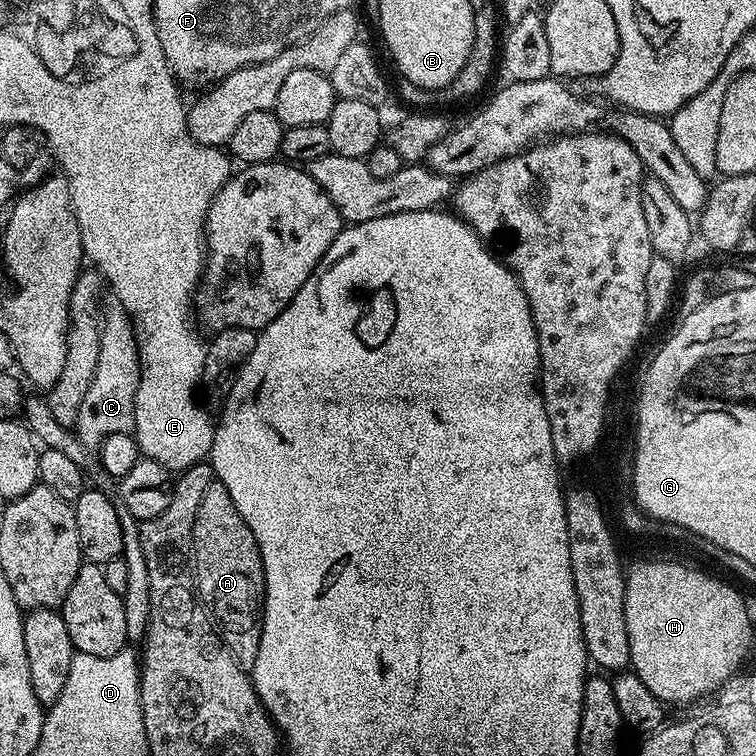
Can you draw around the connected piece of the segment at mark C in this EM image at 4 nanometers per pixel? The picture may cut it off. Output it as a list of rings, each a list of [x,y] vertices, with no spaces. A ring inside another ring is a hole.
[[[120,306],[105,311],[100,326],[100,345],[98,346],[98,366],[94,366],[94,378],[82,407],[78,410],[78,422],[74,429],[88,449],[99,449],[100,444],[115,432],[132,432],[134,422],[134,398],[138,394],[140,381],[140,355],[132,329],[132,319]]]

